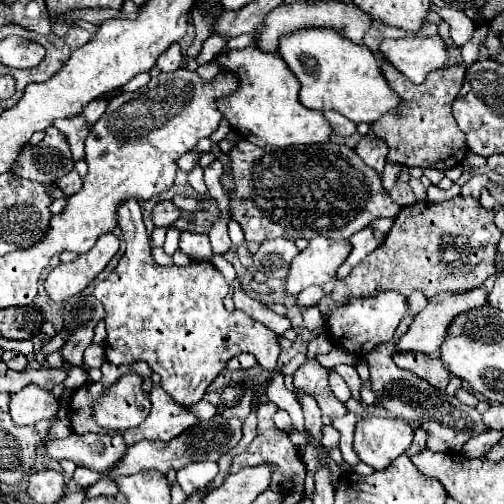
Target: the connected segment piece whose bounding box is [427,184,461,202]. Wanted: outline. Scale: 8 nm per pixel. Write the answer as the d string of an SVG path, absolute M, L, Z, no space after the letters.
M453 184L453 188L449 188L449 190L439 190L439 188L433 190L433 188L429 188L427 192L429 192L429 202L441 202L441 200L449 200L449 198L457 196L461 192L461 188L457 184Z

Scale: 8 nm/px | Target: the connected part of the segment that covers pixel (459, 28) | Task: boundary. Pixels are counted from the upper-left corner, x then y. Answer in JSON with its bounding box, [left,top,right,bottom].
[431,5,475,48]

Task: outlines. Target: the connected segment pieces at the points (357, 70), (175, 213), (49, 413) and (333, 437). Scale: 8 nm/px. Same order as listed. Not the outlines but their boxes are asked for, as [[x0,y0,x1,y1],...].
[[279,28,399,124],[153,200,181,228],[11,388,59,426],[323,426,341,448]]

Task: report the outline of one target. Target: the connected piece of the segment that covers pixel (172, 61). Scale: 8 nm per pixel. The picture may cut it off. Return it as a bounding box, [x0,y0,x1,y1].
[157,44,181,72]

